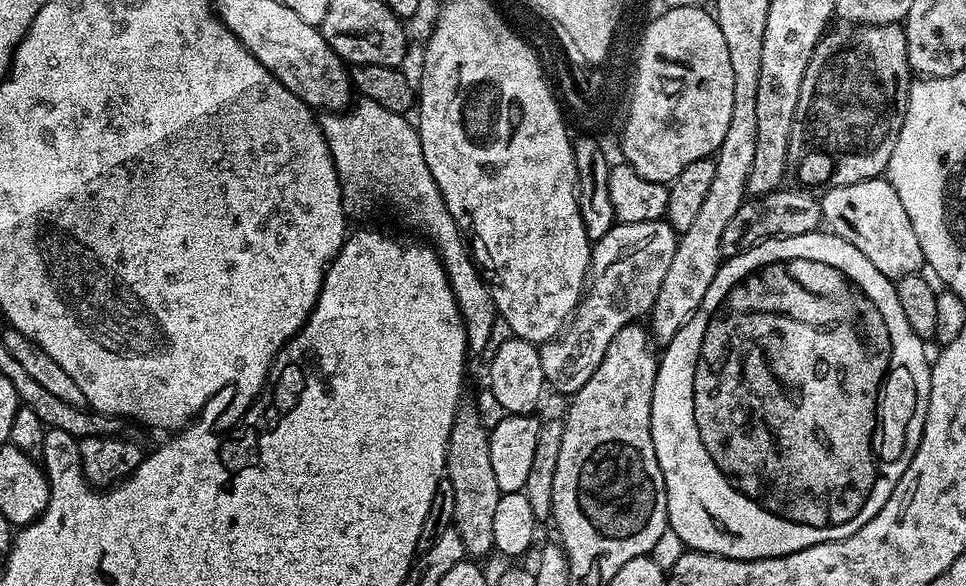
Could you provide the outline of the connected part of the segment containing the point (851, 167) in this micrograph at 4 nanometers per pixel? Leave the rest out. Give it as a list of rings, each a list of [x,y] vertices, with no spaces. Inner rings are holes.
[[[899,23],[836,27],[820,37],[806,66],[802,94],[798,94],[798,110],[794,110],[794,126],[790,126],[788,166],[793,173],[796,171],[797,178],[804,183],[801,185],[808,190],[883,177],[890,154],[894,154],[894,142],[898,142],[908,105],[910,69],[903,27]]]

